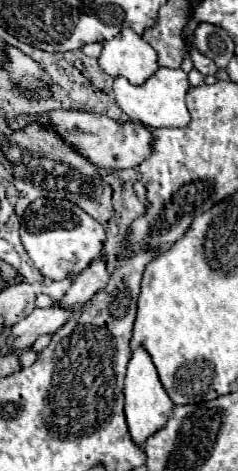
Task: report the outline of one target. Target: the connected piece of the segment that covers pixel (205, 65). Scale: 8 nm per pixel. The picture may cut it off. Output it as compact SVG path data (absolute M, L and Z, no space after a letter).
M191 39L191 57L193 57L193 65L195 65L197 71L201 71L203 75L215 75L215 71L217 71L215 63L213 63L209 57L201 55L201 53L193 47L193 39Z

